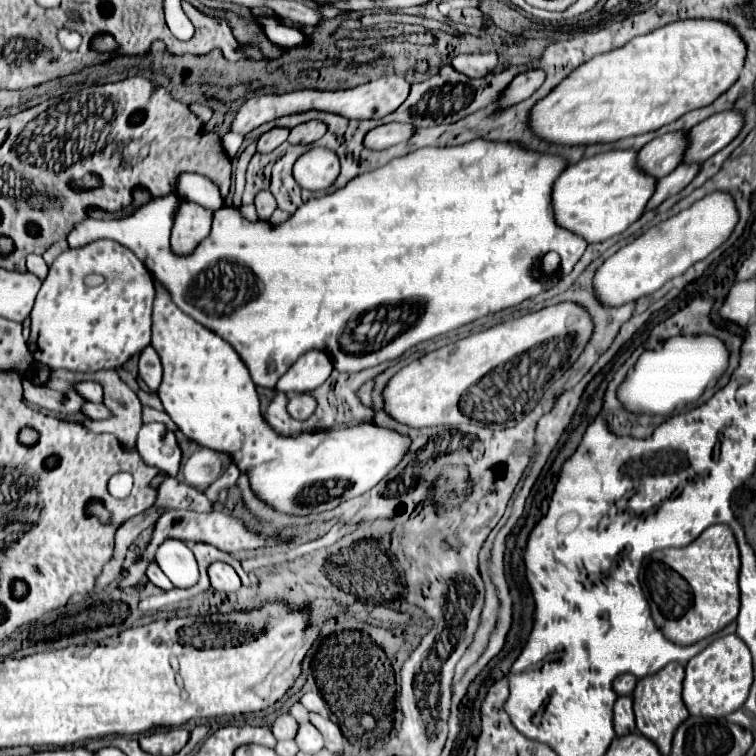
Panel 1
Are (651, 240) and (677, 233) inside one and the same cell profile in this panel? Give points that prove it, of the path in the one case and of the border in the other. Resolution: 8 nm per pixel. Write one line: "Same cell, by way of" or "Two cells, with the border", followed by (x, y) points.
Same cell, by way of (664, 240)

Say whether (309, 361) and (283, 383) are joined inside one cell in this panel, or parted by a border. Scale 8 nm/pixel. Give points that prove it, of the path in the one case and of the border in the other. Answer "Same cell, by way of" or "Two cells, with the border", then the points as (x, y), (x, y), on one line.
Same cell, by way of (294, 381)

